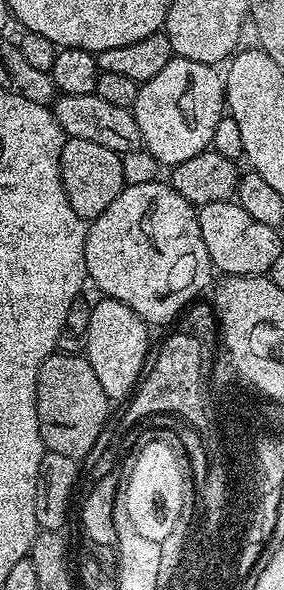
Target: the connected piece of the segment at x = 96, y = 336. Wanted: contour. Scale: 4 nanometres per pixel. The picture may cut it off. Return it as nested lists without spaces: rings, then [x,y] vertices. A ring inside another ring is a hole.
[[[106,297],[100,298],[100,300],[100,303],[96,302],[91,309],[89,329],[85,336],[85,342],[87,342],[85,358],[89,361],[89,365],[93,365],[93,373],[97,373],[97,381],[101,381],[101,389],[105,389],[108,400],[126,401],[131,398],[149,363],[149,351],[147,355],[147,331],[149,331],[149,327],[140,315],[133,313],[133,309],[129,309],[129,305]]]

